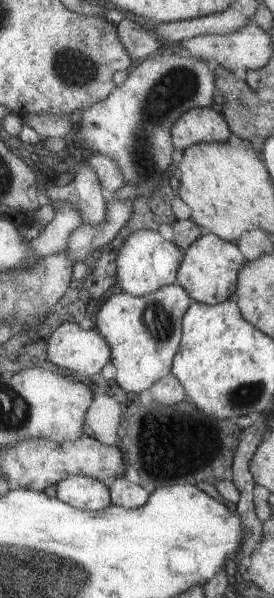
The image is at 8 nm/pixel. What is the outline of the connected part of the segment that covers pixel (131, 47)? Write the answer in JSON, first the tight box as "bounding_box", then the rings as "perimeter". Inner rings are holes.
{"bounding_box":[115,18,162,60],"perimeter":[[[128,18],[120,20],[115,27],[118,29],[120,42],[132,60],[145,59],[162,43],[149,26],[138,25]]]}

